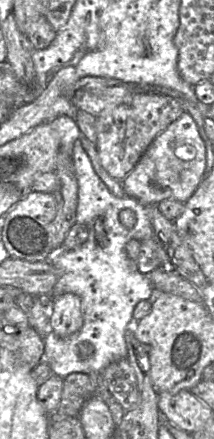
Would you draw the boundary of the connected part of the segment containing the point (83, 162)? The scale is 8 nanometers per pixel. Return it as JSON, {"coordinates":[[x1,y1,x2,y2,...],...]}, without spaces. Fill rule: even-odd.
{"coordinates":[[78,138,73,147,73,164,78,182,78,204,76,210,76,223,84,224,89,230,87,240,74,250,61,248,51,257,50,262,58,272,58,280,51,292,56,298,64,293,76,294,81,299,83,311,83,326,76,333,69,336,59,336,53,331,43,337,45,345,44,358,50,365,53,373,65,378,72,373,84,372,93,379,112,362,127,358,128,350,126,346,126,333,135,321,133,312,136,304,144,299,153,299,155,291,146,275,131,267,126,254,126,244,135,239,144,241,152,239,154,230,147,215,146,205,136,199,124,196,115,197,106,184,95,172,91,160,86,153,81,138],[121,210,131,210,135,216,135,223,132,228,125,227,120,221],[90,342,94,352,90,358,81,358,79,343]]}

